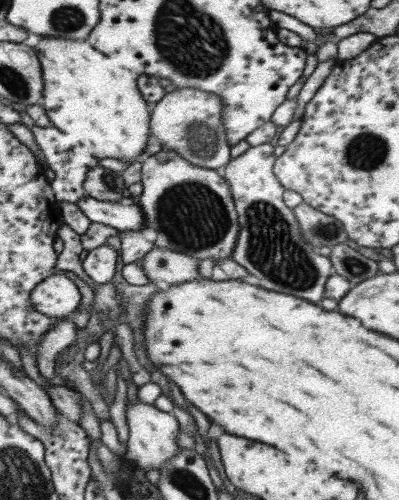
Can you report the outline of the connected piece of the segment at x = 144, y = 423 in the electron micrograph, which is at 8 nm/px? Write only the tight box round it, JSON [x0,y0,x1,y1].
[124,397,181,470]

